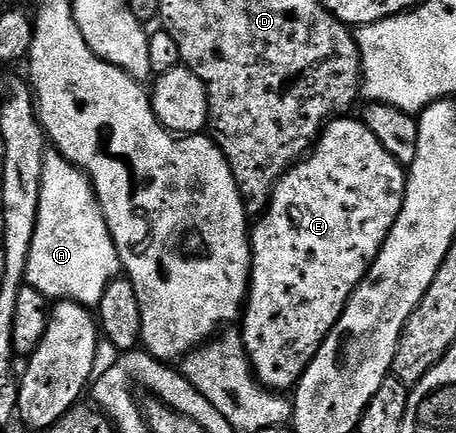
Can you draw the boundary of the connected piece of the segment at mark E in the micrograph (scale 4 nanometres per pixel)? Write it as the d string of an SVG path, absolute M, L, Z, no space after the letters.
M334 117L323 126L322 133L313 144L309 154L299 159L279 179L278 184L274 187L274 195L270 199L269 207L255 222L259 223L255 227L253 224L250 231L250 290L244 304L244 314L240 319L240 330L246 346L246 355L250 358L250 365L254 369L255 375L258 376L258 382L279 393L289 392L297 387L298 382L302 380L303 373L313 361L320 345L326 340L328 333L336 325L336 321L340 321L352 293L358 288L363 277L369 273L375 257L382 252L384 241L400 213L402 202L406 196L407 172L392 157L392 153L388 153L388 149L384 149L384 145L380 145L380 141L376 141L376 137L366 128L361 118L350 118Z

